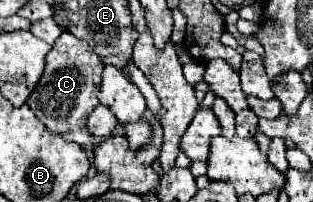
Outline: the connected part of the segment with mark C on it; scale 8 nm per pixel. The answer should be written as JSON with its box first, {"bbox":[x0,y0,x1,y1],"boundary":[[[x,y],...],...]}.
{"bbox":[27,33,103,149],"boundary":[[[63,33],[53,49],[47,55],[47,65],[45,71],[35,87],[35,91],[29,95],[27,105],[35,111],[39,121],[43,125],[61,135],[65,141],[79,143],[83,149],[89,145],[95,145],[97,139],[87,131],[87,115],[99,105],[97,91],[101,83],[101,73],[103,73],[103,61],[83,39],[77,39],[71,33]]]}

